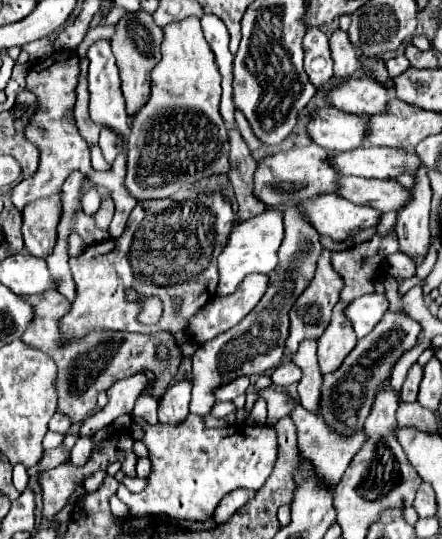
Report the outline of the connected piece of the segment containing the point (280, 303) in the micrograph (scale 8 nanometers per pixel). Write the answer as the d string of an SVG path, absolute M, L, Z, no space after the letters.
M292 204L284 210L284 228L286 236L278 250L278 266L274 272L270 272L270 286L264 298L258 302L258 306L232 330L226 330L218 334L216 338L204 342L198 346L198 350L192 356L192 374L194 374L194 388L192 388L192 402L190 412L198 416L206 416L216 402L212 394L212 388L222 386L226 382L232 382L238 376L252 376L262 374L268 368L276 368L284 354L284 342L290 334L290 318L288 312L298 300L298 296L308 288L314 278L318 258L324 250L320 242L318 230L310 224L306 214L302 214L302 208L298 204Z

